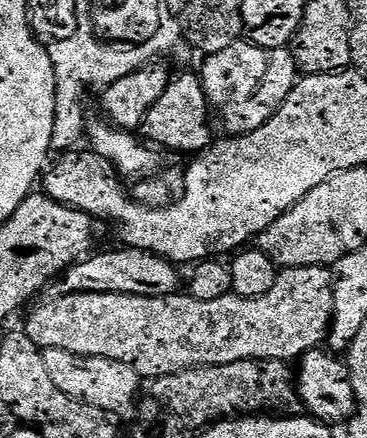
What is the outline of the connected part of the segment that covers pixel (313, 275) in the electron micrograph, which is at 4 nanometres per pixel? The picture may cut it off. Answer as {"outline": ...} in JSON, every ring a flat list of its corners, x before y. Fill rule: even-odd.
{"outline":[[301,266,300,268,284,268,275,277,273,290,269,294,261,294,261,298,245,298,244,296,230,295,221,298,213,298,213,302,205,302,193,298,189,294,176,294,174,296,162,296,161,298,145,298,133,294,69,294,68,296,55,296,48,304,43,304,27,320,25,331,29,338,41,349,69,350,69,354,78,356,100,356,103,360,116,360,122,364,130,364,131,369,138,372,140,377,154,378,156,376,168,376,184,372,190,368,212,368,213,366,225,366,229,362,245,362,246,360,286,360,298,361,309,350,320,347,326,341,331,329,331,315,333,314,333,290,335,282,330,267]]}

